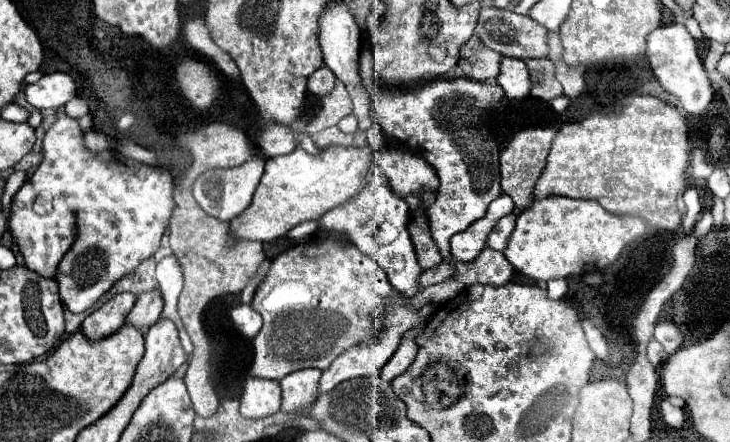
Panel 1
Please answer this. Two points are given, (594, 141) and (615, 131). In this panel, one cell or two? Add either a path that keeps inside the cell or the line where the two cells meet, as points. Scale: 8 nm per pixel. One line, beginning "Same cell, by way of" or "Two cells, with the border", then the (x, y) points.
Same cell, by way of (604, 136)

